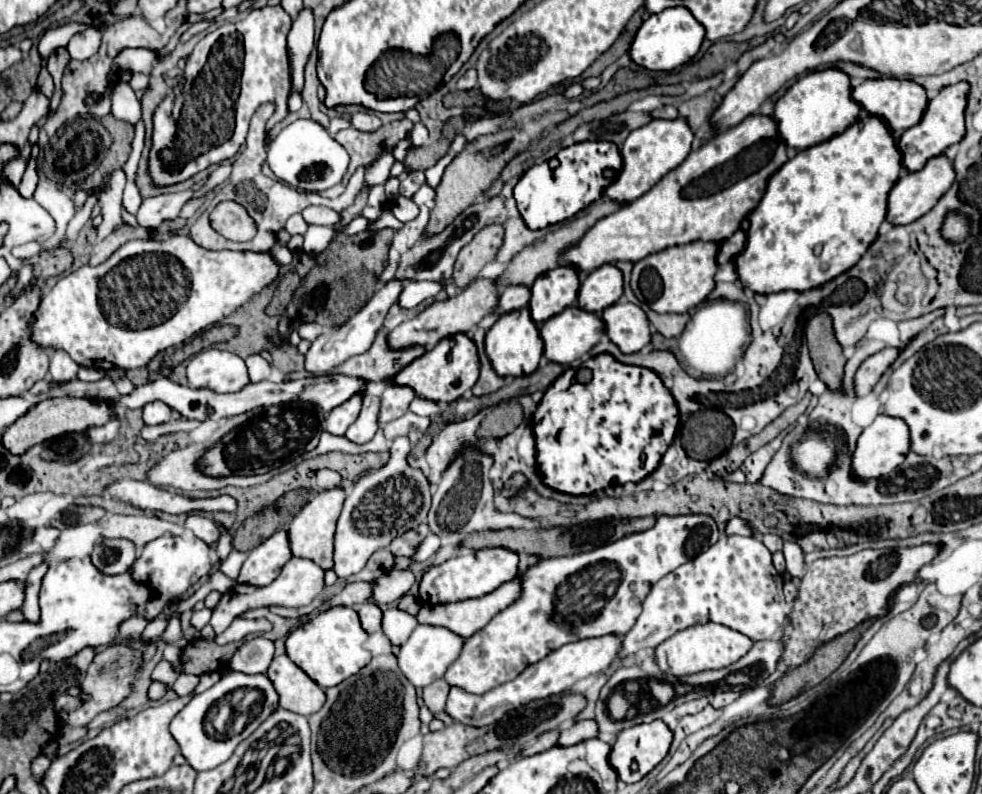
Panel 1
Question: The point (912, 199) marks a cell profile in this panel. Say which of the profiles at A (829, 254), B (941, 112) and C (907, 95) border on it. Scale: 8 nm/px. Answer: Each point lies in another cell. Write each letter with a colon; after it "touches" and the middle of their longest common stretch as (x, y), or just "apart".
A: touches (887, 198)
B: touches (926, 161)
C: apart

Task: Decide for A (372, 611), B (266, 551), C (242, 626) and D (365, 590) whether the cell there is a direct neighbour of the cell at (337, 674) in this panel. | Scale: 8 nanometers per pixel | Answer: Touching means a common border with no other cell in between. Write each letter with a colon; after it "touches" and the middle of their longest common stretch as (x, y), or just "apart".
A: touches (360, 622)
B: apart
C: apart
D: touches (342, 605)

